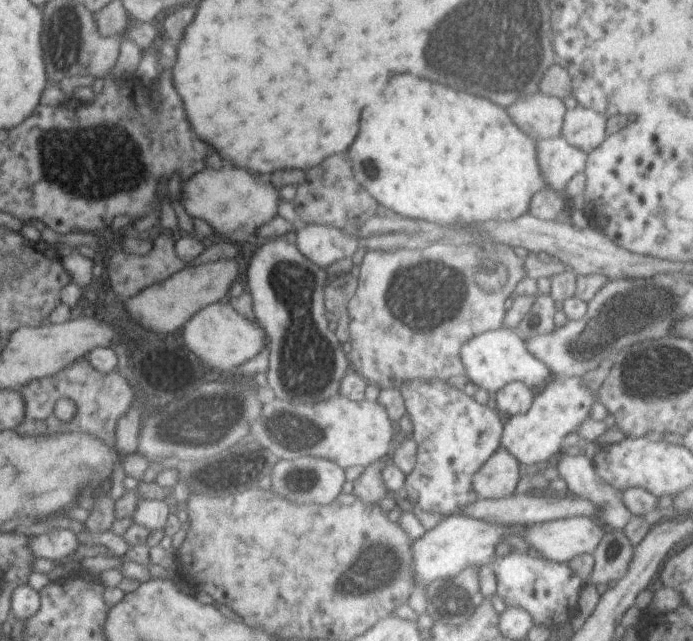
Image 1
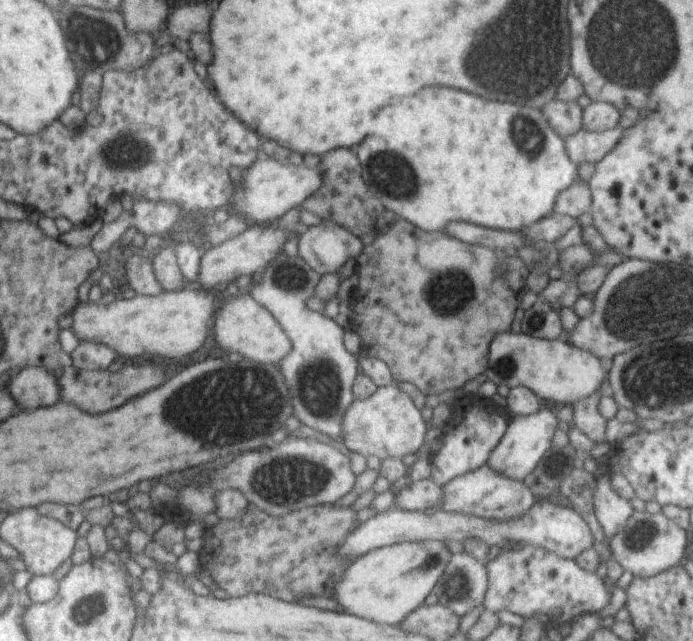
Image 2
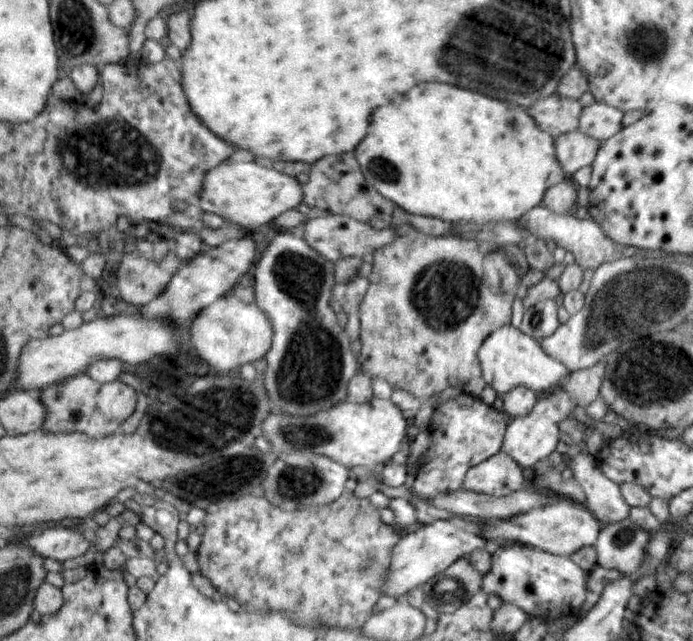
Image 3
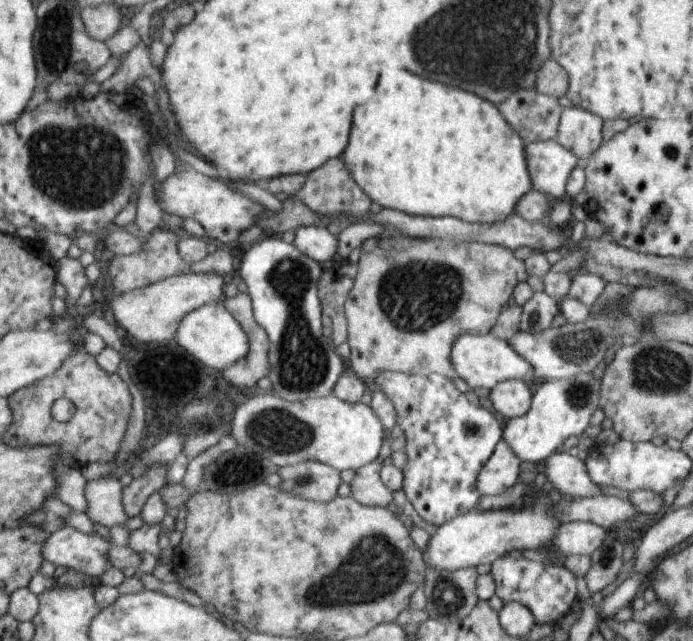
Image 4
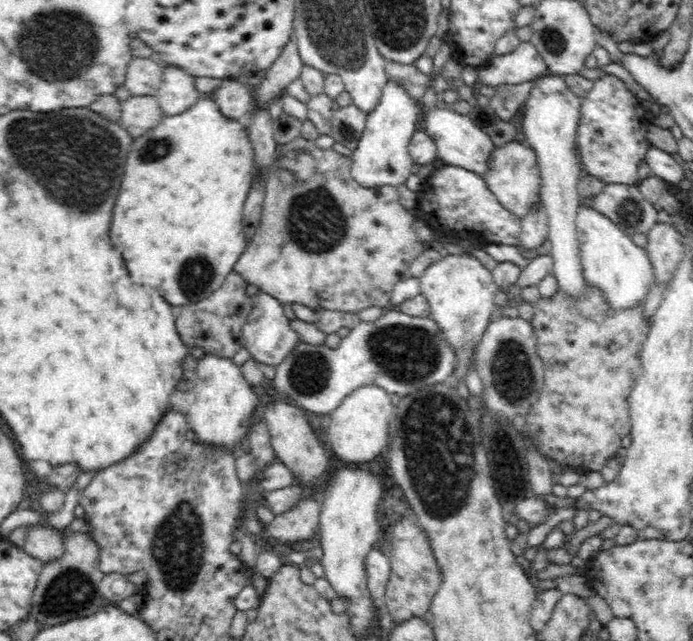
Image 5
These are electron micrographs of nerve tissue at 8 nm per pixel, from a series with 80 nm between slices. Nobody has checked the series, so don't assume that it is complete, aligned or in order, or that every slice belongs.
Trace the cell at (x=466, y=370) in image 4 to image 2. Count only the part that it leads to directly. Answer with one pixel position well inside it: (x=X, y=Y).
(x=558, y=373)

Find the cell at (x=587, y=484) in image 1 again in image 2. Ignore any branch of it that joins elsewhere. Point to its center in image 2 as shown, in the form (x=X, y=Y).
(x=612, y=512)

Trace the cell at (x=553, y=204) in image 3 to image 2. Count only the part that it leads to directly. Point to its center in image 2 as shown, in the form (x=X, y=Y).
(x=577, y=200)

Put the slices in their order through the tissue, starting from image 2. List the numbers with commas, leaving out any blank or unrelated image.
2, 5, 3, 1, 4

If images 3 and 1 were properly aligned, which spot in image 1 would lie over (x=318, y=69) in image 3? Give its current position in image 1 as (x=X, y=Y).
(x=322, y=60)

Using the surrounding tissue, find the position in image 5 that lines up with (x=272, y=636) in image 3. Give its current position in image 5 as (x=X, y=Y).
(x=665, y=395)

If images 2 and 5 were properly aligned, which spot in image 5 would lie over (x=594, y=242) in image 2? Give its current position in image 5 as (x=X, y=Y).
(x=274, y=71)

